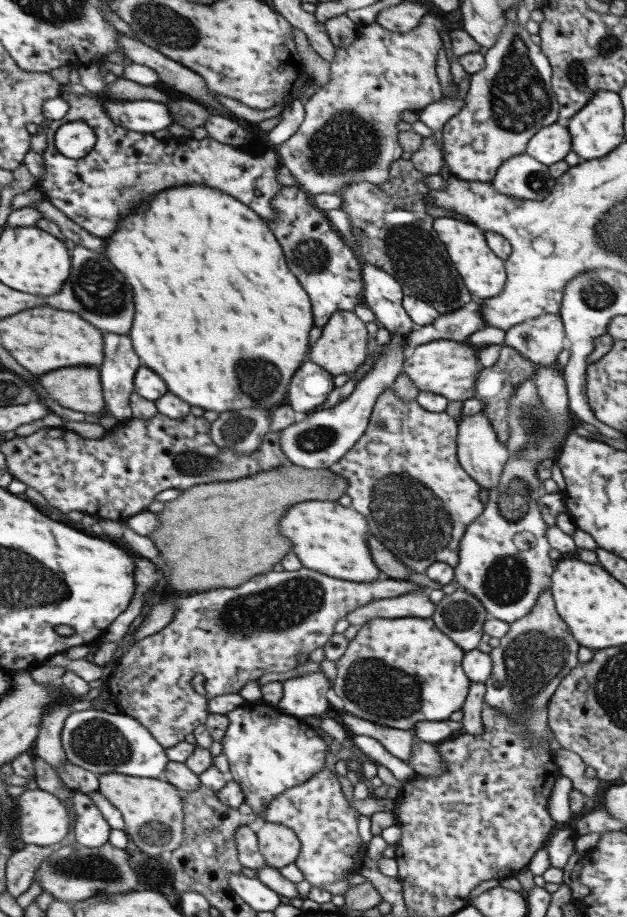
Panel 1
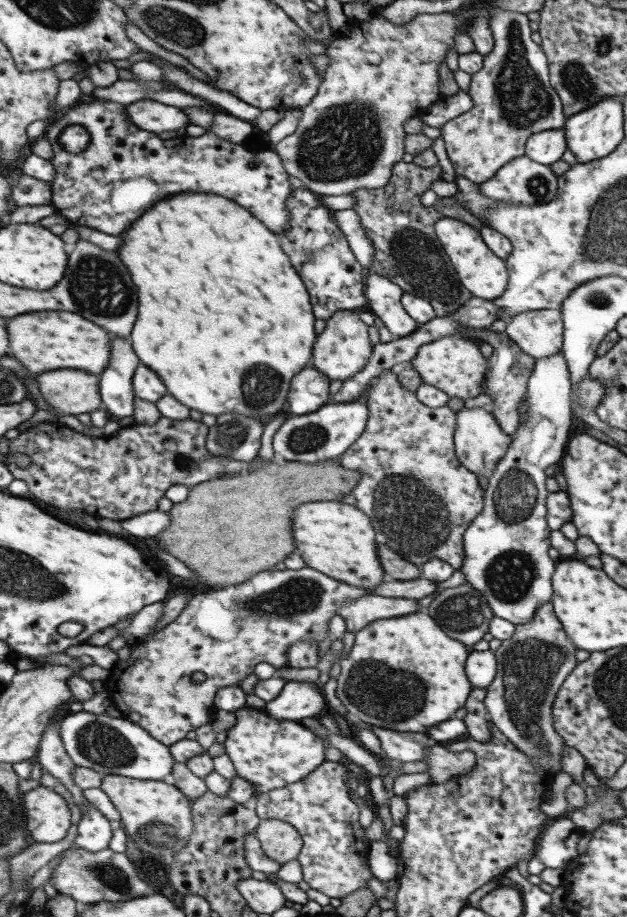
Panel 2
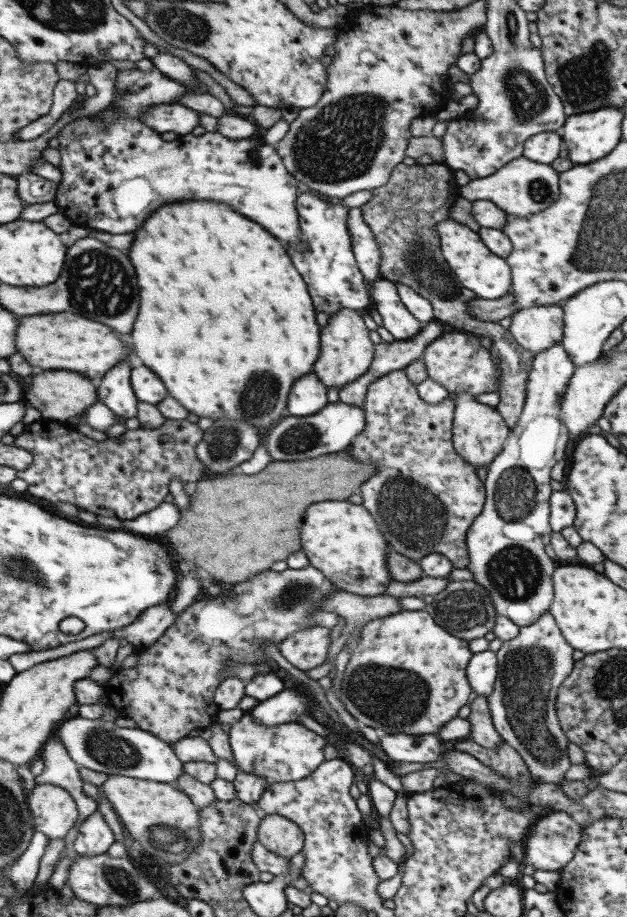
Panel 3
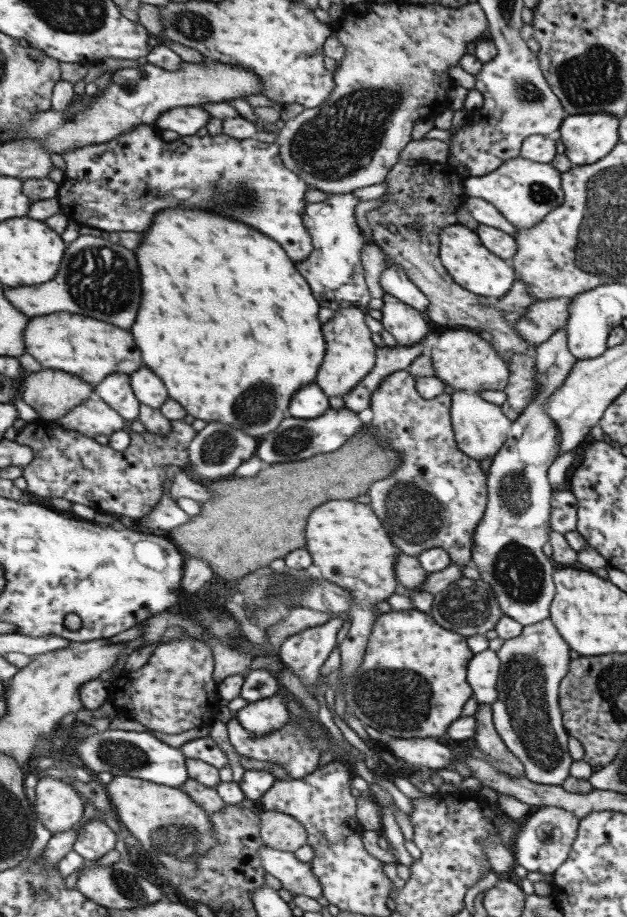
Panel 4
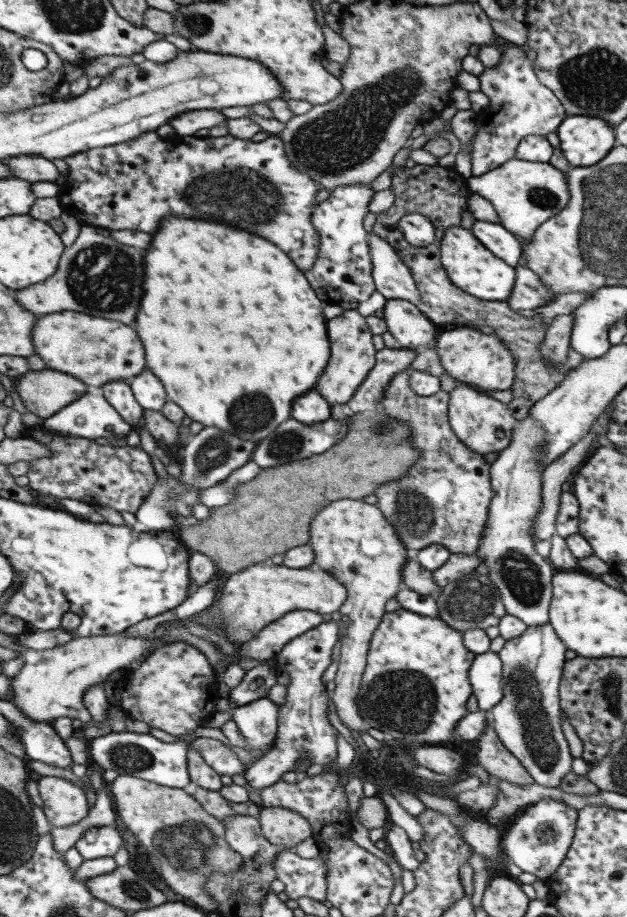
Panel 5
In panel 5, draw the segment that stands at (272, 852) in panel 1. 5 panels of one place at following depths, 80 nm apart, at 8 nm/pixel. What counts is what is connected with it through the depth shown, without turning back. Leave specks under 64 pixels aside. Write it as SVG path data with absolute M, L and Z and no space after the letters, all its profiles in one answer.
M262 807L258 819L261 835L267 843L281 846L283 850L294 847L311 835L307 820L293 811L280 807Z

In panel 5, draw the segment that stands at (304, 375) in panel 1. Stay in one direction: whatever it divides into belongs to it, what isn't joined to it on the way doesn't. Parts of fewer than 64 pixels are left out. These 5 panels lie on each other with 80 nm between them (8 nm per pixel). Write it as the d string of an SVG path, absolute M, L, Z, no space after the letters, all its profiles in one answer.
M313 388L293 399L290 417L303 424L315 424L330 417L329 409L327 401Z

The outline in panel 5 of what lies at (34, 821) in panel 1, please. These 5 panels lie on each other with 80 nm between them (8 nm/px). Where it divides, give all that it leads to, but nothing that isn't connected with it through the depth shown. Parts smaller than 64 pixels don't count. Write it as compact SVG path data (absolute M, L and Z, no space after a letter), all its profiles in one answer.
M44 776L36 781L43 815L50 827L67 827L83 819L89 810L82 785L60 777Z

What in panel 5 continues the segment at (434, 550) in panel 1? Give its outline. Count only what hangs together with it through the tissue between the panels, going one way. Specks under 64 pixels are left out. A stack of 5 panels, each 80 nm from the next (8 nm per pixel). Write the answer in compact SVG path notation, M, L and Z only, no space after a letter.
M407 368L393 375L387 384L383 398L378 404L380 410L390 418L398 420L408 426L408 440L413 449L419 451L419 458L399 480L379 484L375 492L377 508L385 516L391 528L395 531L402 545L409 550L421 550L430 544L442 544L450 553L471 554L476 552L477 545L482 537L484 522L487 518L487 507L492 495L489 480L490 465L486 464L483 455L479 455L457 440L455 433L450 429L448 416L448 393L439 390L431 396L417 396L409 390L407 379L410 369Z

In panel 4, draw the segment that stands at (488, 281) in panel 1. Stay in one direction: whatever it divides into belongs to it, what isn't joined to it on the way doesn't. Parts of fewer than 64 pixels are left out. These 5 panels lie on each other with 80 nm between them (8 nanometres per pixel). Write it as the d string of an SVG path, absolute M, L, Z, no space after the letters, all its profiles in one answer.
M453 223L445 225L438 234L438 255L445 270L461 288L487 299L501 298L514 283L514 272L509 263L491 254L479 240L474 231L464 225Z

